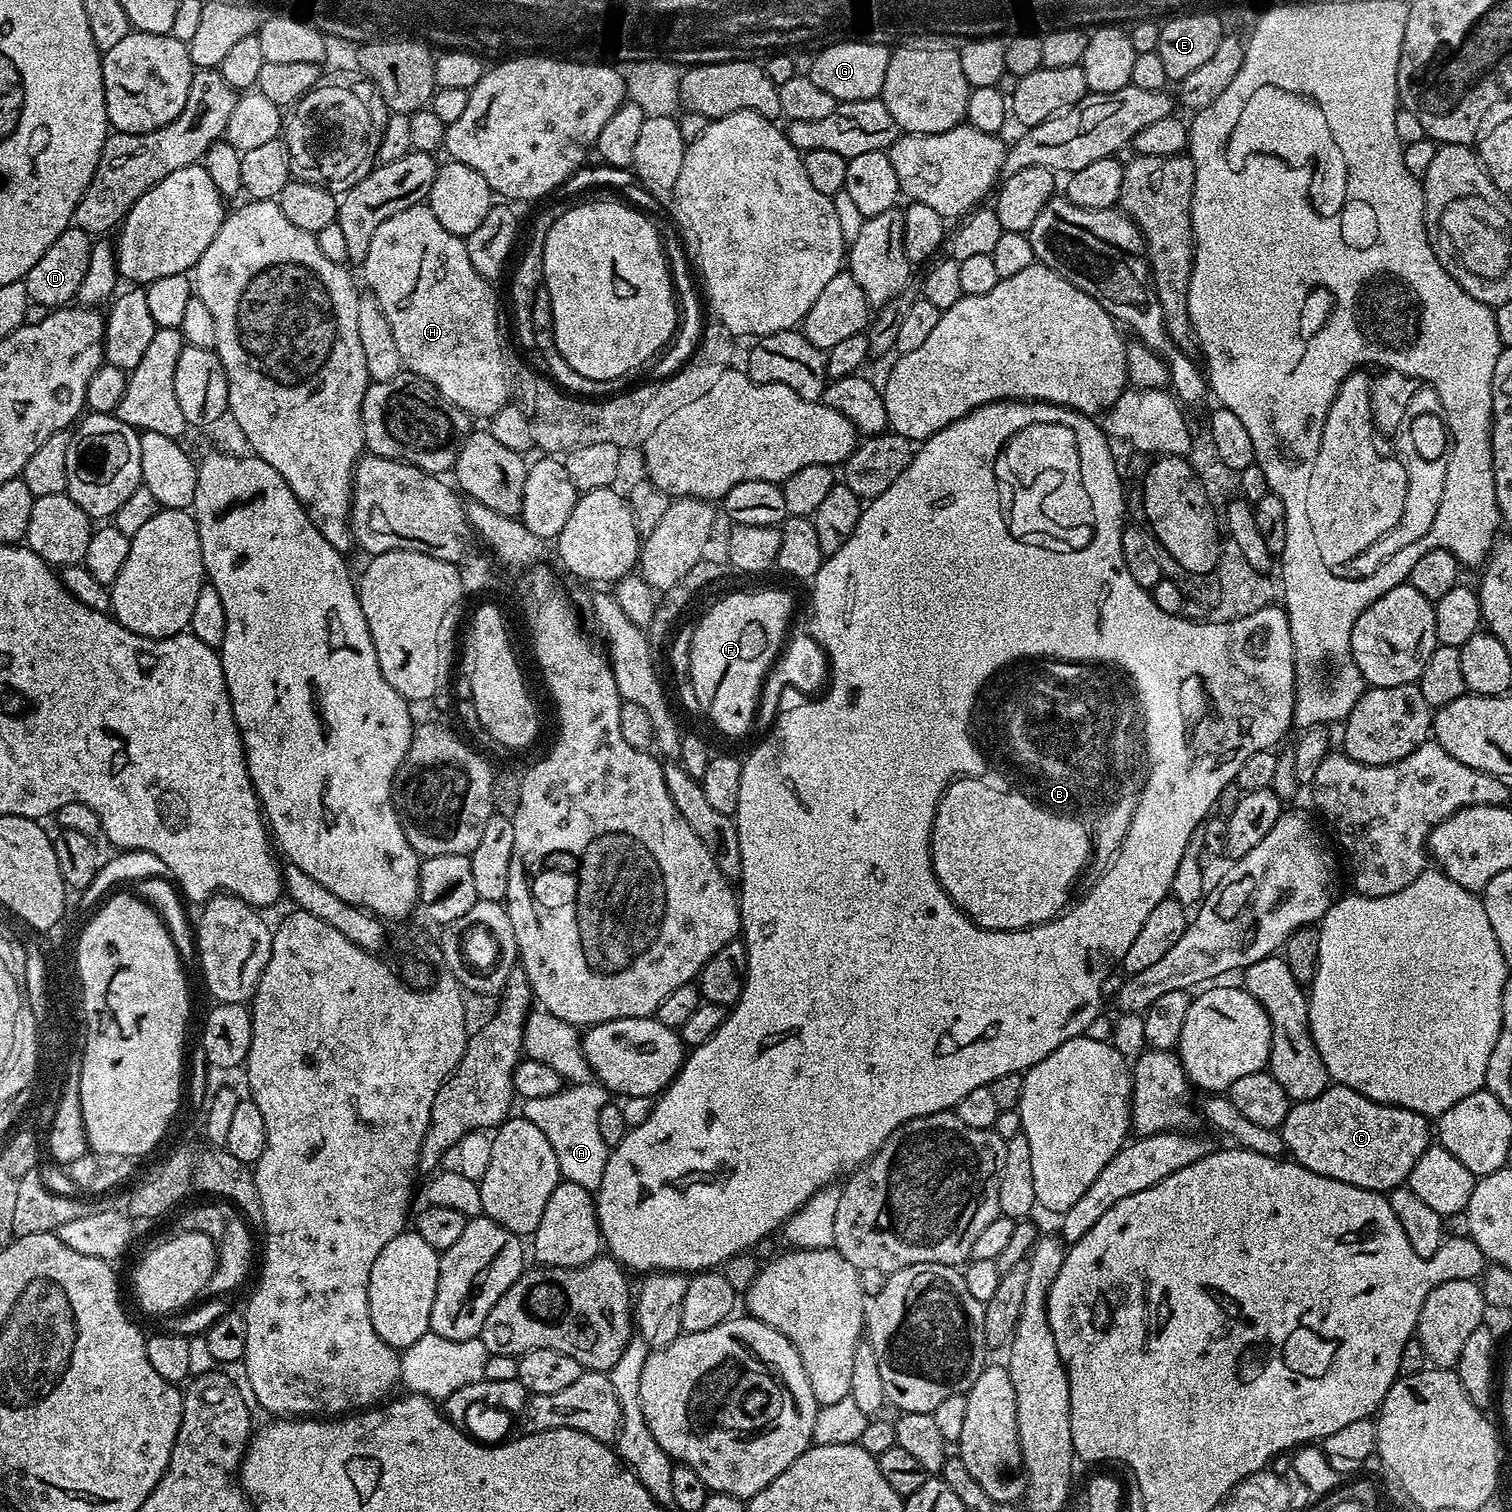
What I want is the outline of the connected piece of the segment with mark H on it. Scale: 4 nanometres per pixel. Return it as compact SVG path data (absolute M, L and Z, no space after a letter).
M427 203L415 204L406 210L398 210L394 218L386 218L378 230L374 230L374 238L370 238L370 250L366 250L366 258L362 265L364 280L367 291L373 292L382 306L382 314L386 314L386 322L390 322L390 330L394 330L394 343L398 345L400 363L413 376L421 376L426 382L430 382L454 406L458 406L462 411L467 412L469 417L484 416L491 418L498 410L502 410L504 404L510 400L510 368L504 365L504 348L500 345L500 308L496 305L496 292L491 283L470 266L470 254L466 254L464 245L465 237L450 234L438 218L428 209Z

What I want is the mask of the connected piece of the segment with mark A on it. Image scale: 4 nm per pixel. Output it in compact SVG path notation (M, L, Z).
M599 1082L567 1085L558 1094L530 1098L521 1103L521 1115L534 1123L550 1141L558 1160L559 1172L564 1180L596 1192L604 1184L609 1146L604 1142L598 1127L600 1110L611 1101L611 1093Z

